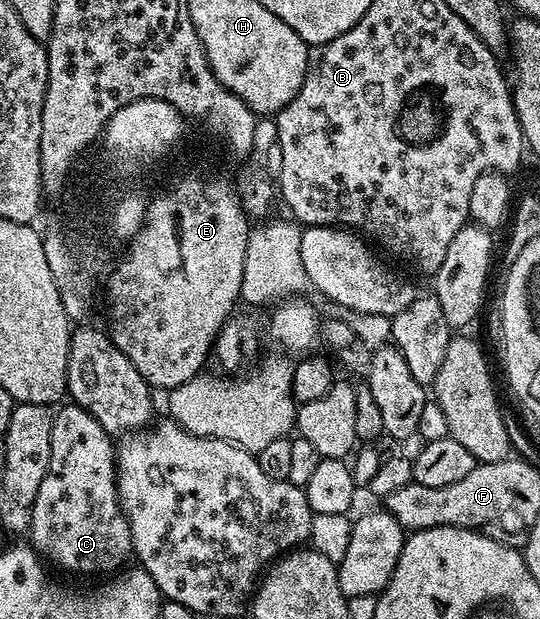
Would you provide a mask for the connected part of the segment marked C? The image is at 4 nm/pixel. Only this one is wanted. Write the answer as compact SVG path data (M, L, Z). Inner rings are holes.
M65 402L60 409L61 411L57 410L52 417L50 469L46 469L46 477L42 477L42 486L38 488L38 497L34 497L30 508L32 514L28 519L28 535L32 538L30 546L53 568L56 566L64 571L81 571L84 575L107 576L109 573L119 572L133 554L132 527L124 516L116 492L114 439L106 429L102 429L102 425L98 425L98 421L94 421L90 413L86 413L86 409L82 409L77 403Z

